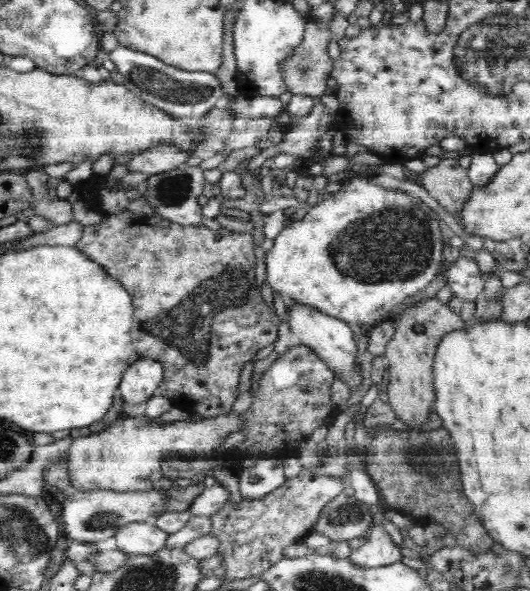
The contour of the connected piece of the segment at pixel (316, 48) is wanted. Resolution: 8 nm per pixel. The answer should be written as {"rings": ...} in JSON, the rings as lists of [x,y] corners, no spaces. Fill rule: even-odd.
{"rings":[[[308,18],[305,24],[305,32],[301,45],[295,49],[295,53],[291,59],[288,59],[284,66],[284,80],[288,91],[292,95],[306,95],[311,97],[321,97],[325,93],[327,81],[329,80],[334,66],[332,59],[329,56],[328,44],[331,40],[331,31],[327,22],[313,21]]]}

